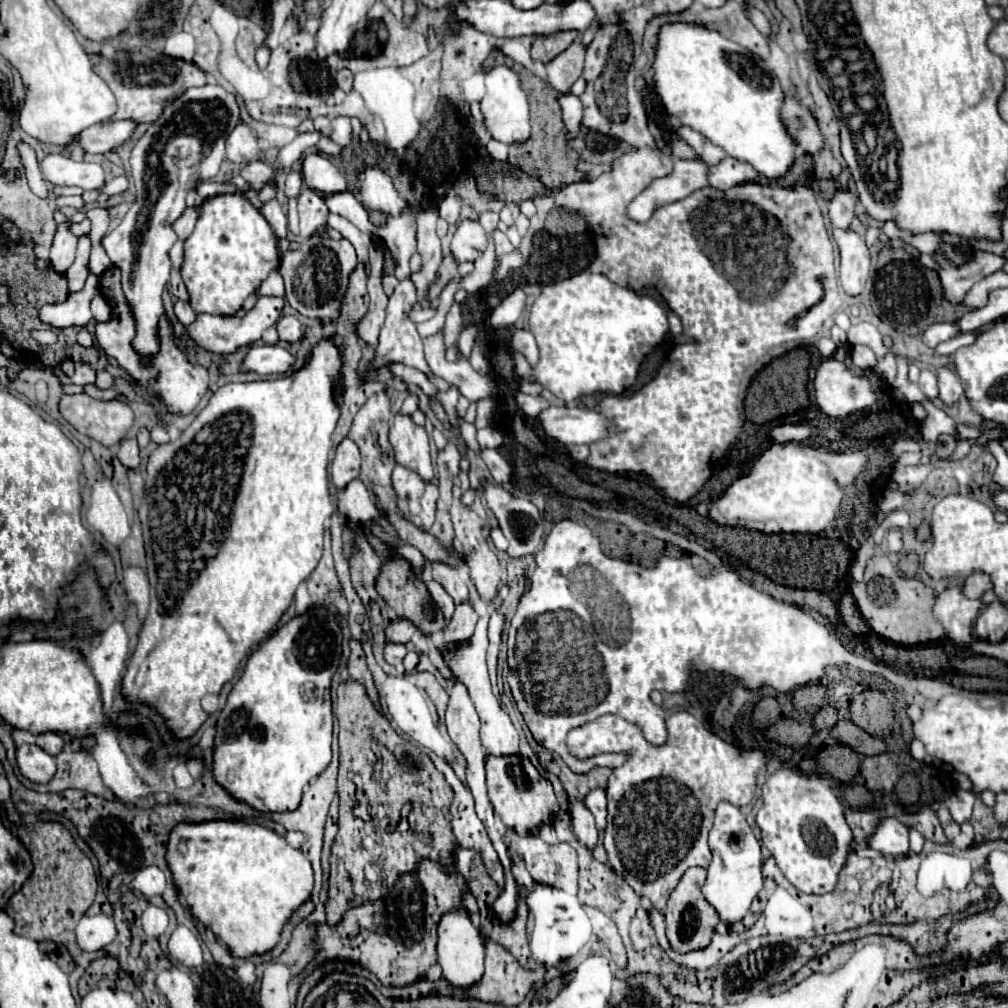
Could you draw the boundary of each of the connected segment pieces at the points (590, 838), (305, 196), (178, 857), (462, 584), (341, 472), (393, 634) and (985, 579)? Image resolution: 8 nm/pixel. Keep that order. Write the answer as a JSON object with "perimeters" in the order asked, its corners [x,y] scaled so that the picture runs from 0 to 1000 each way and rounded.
{"perimeters":[[[[565,793],[565,809],[567,809],[567,822],[573,834],[587,844],[593,836],[593,822],[589,818],[589,809],[579,801],[579,797],[573,797],[569,793]]],[[[302,188],[296,193],[296,213],[298,213],[298,233],[308,235],[317,223],[323,221],[325,205],[312,188]]],[[[179,816],[169,828],[165,856],[188,906],[236,951],[270,943],[290,906],[310,890],[312,864],[304,848],[252,816]]],[[[429,559],[429,572],[444,586],[444,590],[450,594],[452,600],[464,594],[464,580],[454,568],[454,564],[444,563],[440,559]]],[[[345,434],[335,441],[329,457],[329,479],[335,485],[341,485],[357,469],[357,447],[351,438]]],[[[395,614],[395,616],[391,616],[391,618],[387,618],[383,622],[383,634],[387,638],[399,638],[399,640],[403,640],[403,638],[407,638],[407,632],[409,632],[411,624],[413,622],[407,616]]],[[[964,568],[960,574],[958,574],[958,580],[956,580],[956,588],[964,594],[968,592],[974,592],[980,584],[984,584],[984,576],[980,570],[976,568]]]]}

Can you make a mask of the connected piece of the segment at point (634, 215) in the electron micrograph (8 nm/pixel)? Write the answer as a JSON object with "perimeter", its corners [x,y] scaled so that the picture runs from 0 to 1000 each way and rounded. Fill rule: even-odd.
{"perimeter":[[[673,158],[669,162],[669,170],[657,178],[649,178],[641,189],[631,193],[623,205],[621,211],[625,217],[639,221],[649,213],[653,205],[659,205],[661,201],[669,201],[673,197],[679,197],[681,193],[688,191],[690,188],[696,188],[702,184],[700,178],[702,164],[696,158],[690,160],[679,160]]]}

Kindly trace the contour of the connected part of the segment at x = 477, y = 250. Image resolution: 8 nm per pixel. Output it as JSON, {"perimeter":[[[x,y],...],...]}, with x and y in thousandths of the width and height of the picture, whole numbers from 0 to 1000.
{"perimeter":[[[458,217],[448,235],[446,247],[452,259],[458,261],[458,259],[472,259],[474,255],[478,255],[482,243],[484,243],[484,235],[478,223],[468,217]]]}

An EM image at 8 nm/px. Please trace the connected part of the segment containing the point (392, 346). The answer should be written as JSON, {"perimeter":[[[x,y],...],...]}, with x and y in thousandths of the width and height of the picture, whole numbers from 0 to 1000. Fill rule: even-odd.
{"perimeter":[[[401,277],[393,283],[391,293],[385,299],[385,307],[383,307],[383,318],[381,324],[377,328],[377,336],[375,336],[375,344],[371,346],[371,354],[369,354],[369,366],[377,366],[377,364],[385,364],[387,360],[399,360],[411,366],[417,366],[421,370],[427,370],[425,360],[421,356],[421,346],[419,346],[419,336],[411,324],[411,320],[407,318],[405,311],[413,301],[413,285],[407,277]]]}

